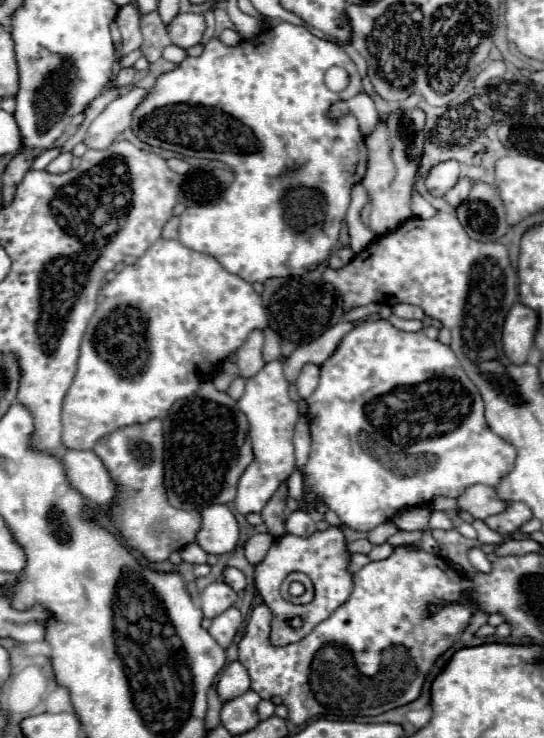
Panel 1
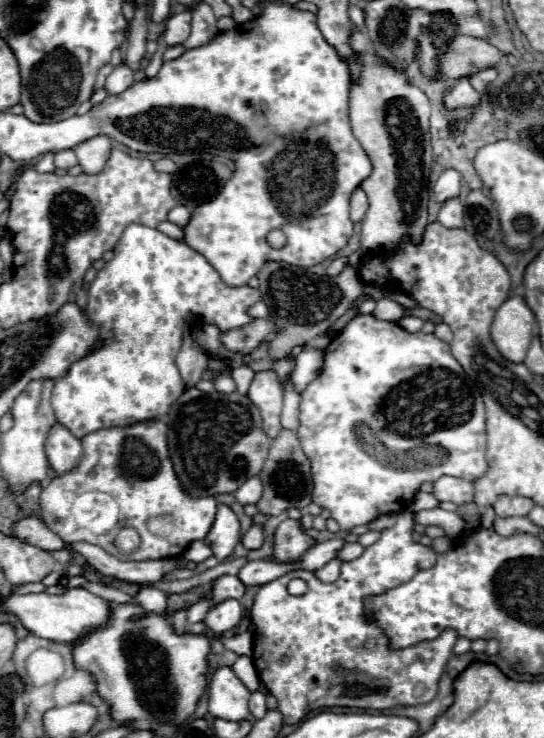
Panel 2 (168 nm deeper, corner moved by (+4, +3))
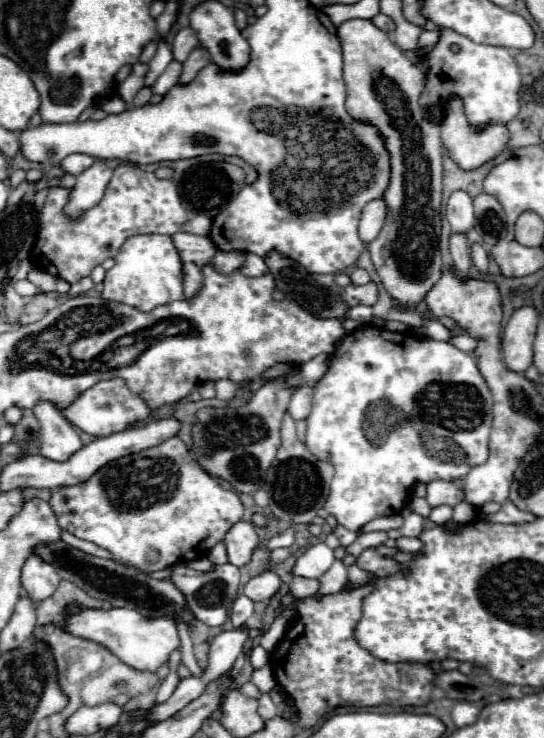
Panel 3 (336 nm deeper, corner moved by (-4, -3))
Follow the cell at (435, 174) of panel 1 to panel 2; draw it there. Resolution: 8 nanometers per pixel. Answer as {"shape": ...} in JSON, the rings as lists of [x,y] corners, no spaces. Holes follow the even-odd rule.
{"shape":[[[444,170],[440,174],[436,186],[434,186],[434,198],[440,204],[444,204],[450,198],[458,198],[458,194],[460,194],[460,180],[462,180],[460,172],[456,172],[456,170]]]}

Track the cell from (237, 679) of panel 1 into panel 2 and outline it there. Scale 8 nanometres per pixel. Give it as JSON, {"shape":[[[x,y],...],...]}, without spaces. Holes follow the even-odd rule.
{"shape":[[[218,668],[210,680],[208,688],[208,712],[214,718],[240,722],[254,720],[248,710],[248,688],[236,678],[230,668]]]}

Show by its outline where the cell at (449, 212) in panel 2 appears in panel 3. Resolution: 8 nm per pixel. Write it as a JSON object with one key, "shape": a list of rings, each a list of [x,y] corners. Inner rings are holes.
{"shape":[[[452,234],[450,236],[450,254],[452,254],[452,260],[454,260],[454,266],[460,274],[468,274],[470,272],[470,244],[468,244],[468,238],[466,234]]]}

